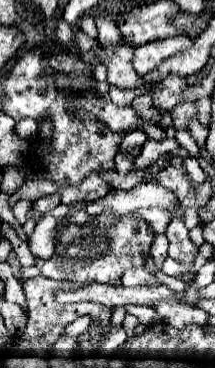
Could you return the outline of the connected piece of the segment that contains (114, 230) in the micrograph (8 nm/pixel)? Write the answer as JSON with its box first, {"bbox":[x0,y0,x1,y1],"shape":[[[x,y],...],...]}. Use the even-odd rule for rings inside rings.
{"bbox":[36,215,152,285],"shape":[[[94,215],[86,225],[68,223],[58,233],[56,253],[50,259],[36,259],[36,267],[42,275],[52,279],[72,279],[78,283],[110,283],[120,285],[120,277],[128,267],[142,265],[142,253],[150,251],[152,231],[144,219],[134,215]]]}

